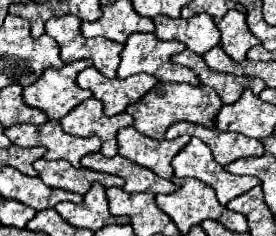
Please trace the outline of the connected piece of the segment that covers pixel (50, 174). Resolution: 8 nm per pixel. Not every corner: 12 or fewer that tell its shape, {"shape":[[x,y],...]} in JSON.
{"shape":[[38,159],[38,177],[54,189],[84,195],[92,183],[124,187],[124,179]]}

